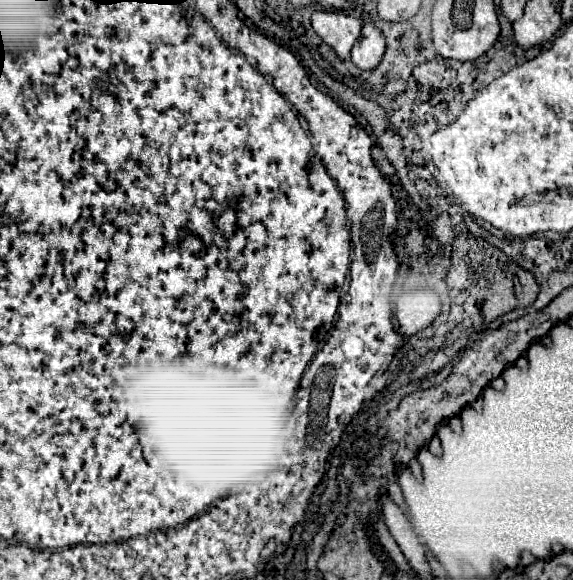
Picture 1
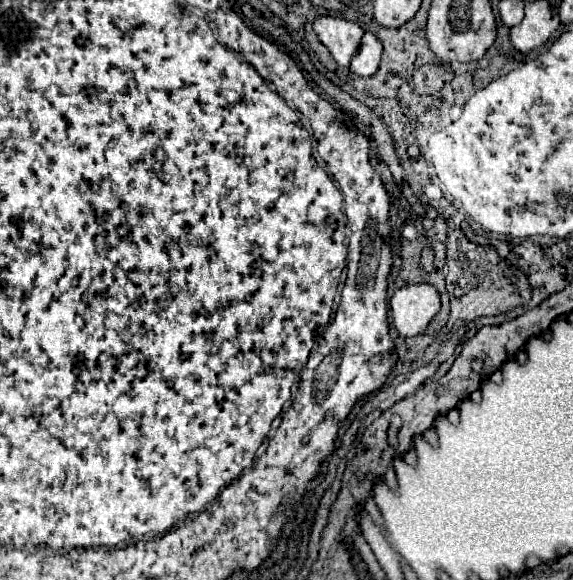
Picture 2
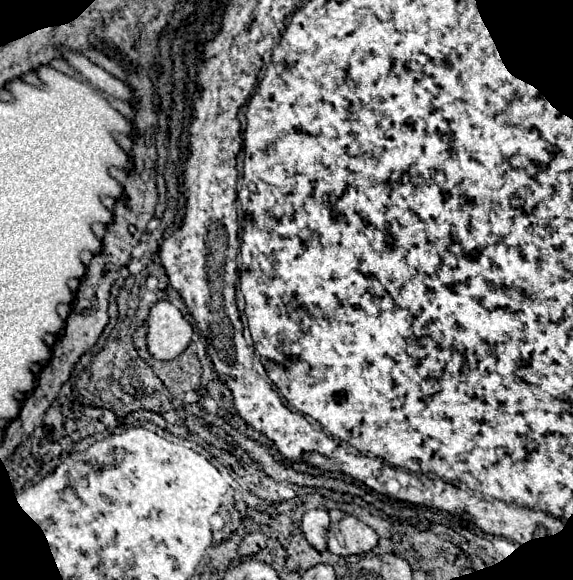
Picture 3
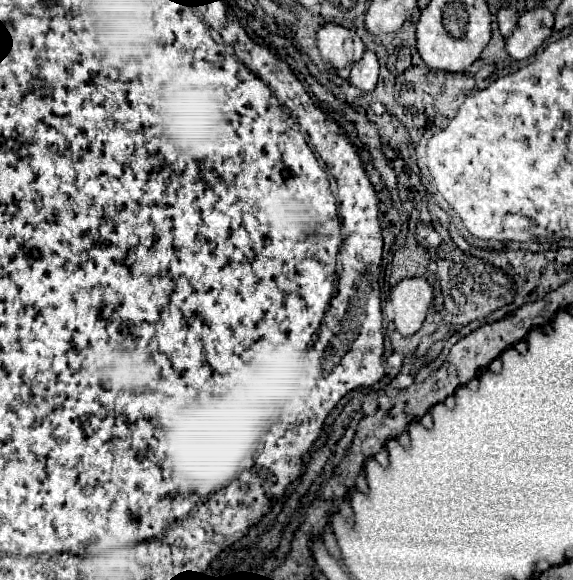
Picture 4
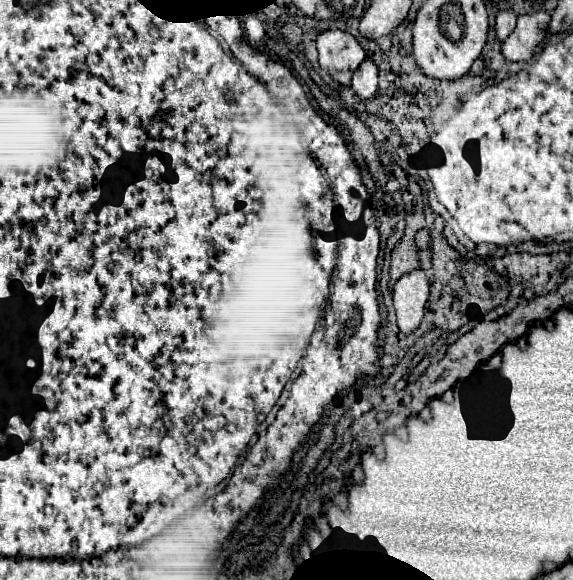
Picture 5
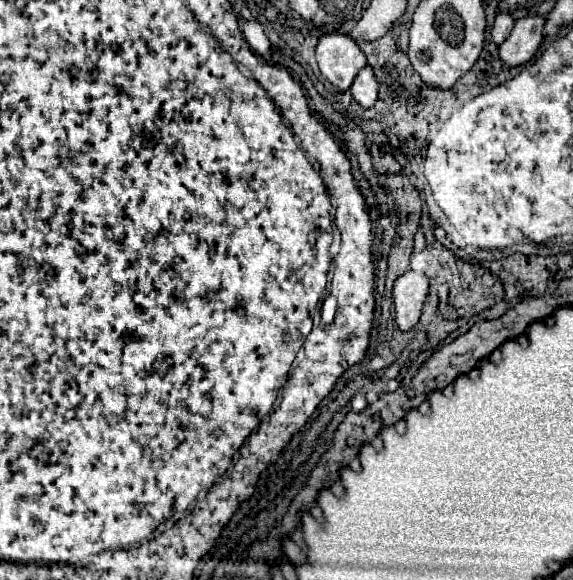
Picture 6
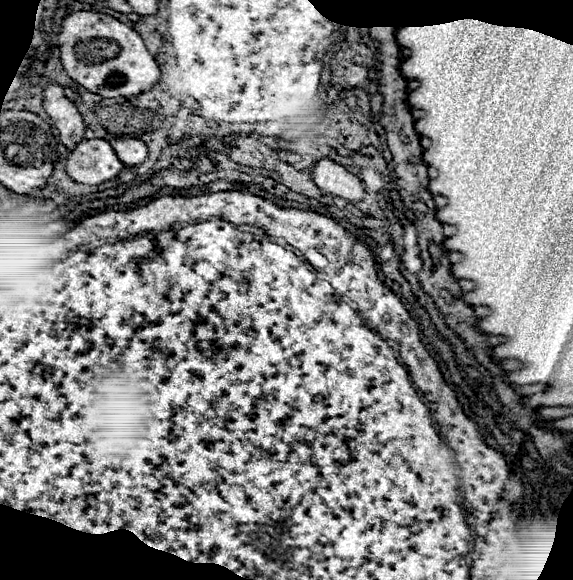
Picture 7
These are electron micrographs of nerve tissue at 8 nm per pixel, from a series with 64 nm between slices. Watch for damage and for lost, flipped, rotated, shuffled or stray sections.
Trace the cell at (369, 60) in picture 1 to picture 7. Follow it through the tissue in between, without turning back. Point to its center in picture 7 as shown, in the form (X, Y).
(132, 151)

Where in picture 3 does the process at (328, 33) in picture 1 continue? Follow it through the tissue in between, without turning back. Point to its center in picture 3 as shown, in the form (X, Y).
(348, 535)

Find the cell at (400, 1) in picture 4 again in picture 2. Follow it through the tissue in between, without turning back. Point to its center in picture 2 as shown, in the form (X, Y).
(394, 5)

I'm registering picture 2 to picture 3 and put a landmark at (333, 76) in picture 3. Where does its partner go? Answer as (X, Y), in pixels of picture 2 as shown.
(150, 461)

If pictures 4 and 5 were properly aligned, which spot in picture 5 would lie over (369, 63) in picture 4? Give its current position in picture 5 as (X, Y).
(369, 63)

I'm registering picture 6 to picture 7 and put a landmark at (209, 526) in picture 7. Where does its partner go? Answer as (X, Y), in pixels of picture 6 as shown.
(38, 299)

